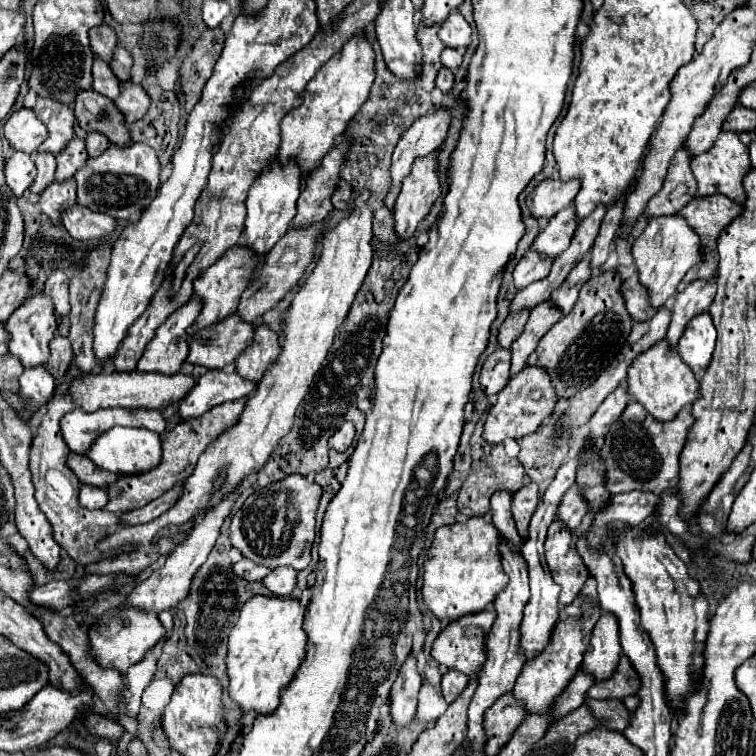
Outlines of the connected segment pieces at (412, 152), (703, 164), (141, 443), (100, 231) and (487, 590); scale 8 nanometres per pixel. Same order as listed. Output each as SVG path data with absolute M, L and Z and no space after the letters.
M440 107L416 119L412 127L402 135L392 155L392 189L386 195L386 205L390 209L394 207L394 199L398 197L398 187L402 183L402 177L410 173L414 159L428 155L430 151L436 151L444 143L452 117L454 115L448 107Z
M722 131L718 141L714 143L714 147L696 155L690 163L690 167L698 181L698 197L710 197L710 195L722 193L736 203L746 201L746 191L744 191L742 181L746 177L746 171L750 171L750 157L748 147L738 139L738 133Z
M112 427L110 431L102 433L86 453L98 467L120 473L120 475L136 475L154 469L162 461L162 439L156 431L146 429L132 429L132 427Z
M74 205L62 213L62 223L74 239L102 239L112 235L118 227L118 221L106 213L94 213L88 207Z
M486 517L454 523L436 529L434 541L424 559L422 599L434 617L452 623L464 615L484 611L506 587L506 573L498 555L498 529Z

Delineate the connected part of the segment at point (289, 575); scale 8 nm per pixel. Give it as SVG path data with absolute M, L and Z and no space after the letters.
M280 567L280 569L274 569L262 583L268 587L272 595L288 597L296 587L296 575L298 573L292 567Z

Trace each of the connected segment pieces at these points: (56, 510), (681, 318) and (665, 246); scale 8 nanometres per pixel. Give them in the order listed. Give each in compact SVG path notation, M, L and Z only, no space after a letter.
M62 383L58 385L58 391L54 391L54 399L50 399L50 407L46 407L46 415L42 415L42 423L36 429L32 451L30 451L30 471L36 487L36 501L40 503L42 513L46 513L54 529L56 543L80 565L90 565L100 559L100 551L96 549L96 543L116 531L118 515L110 511L90 511L78 503L80 483L74 471L70 471L70 467L66 465L70 449L66 447L66 441L60 433L60 419L64 413L72 409L76 407L68 397L68 383Z
M716 279L694 281L682 293L676 293L674 303L670 307L672 319L670 319L668 333L666 333L666 341L670 343L670 347L676 347L678 339L684 333L690 319L708 311L714 295L716 295Z
M680 213L650 219L644 233L634 241L632 255L640 273L640 281L648 287L654 307L664 305L676 293L676 285L682 281L686 271L702 259L700 239Z

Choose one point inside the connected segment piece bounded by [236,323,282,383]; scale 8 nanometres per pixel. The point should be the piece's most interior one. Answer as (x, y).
(252, 365)

